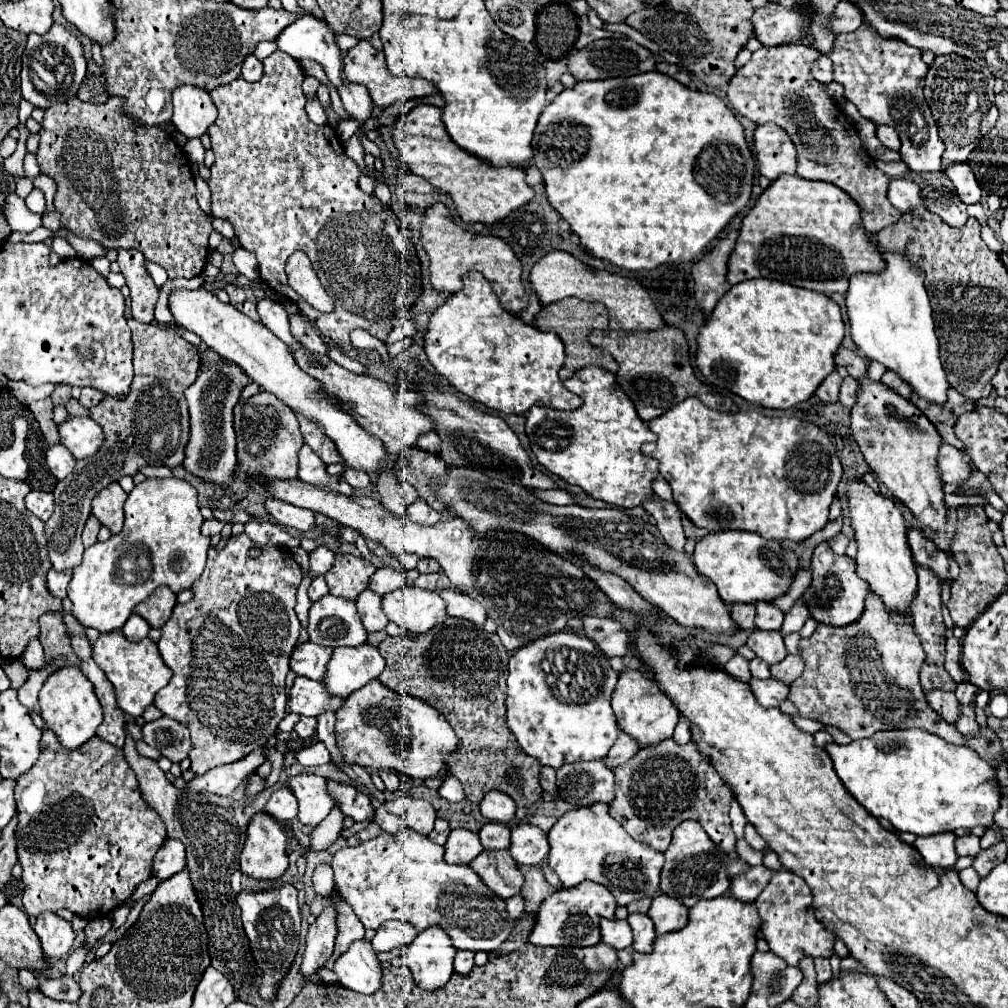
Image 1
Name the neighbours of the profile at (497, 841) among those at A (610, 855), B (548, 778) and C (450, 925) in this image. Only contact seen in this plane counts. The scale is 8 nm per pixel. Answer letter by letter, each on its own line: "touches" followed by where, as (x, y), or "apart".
A: apart
B: apart
C: apart

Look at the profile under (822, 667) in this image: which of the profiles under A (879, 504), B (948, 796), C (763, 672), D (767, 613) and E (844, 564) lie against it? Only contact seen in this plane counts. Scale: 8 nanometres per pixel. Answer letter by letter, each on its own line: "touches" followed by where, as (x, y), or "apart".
A: touches (883, 604)
B: touches (910, 728)
C: apart
D: apart
E: touches (850, 622)

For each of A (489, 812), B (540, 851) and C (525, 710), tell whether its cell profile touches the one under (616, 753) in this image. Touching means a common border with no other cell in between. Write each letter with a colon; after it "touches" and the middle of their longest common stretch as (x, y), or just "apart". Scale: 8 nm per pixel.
A: apart
B: apart
C: touches (611, 745)

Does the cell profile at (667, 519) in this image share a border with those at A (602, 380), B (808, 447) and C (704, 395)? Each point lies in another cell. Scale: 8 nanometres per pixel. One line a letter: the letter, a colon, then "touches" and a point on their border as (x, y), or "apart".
A: touches (647, 498)
B: touches (678, 507)
C: apart

